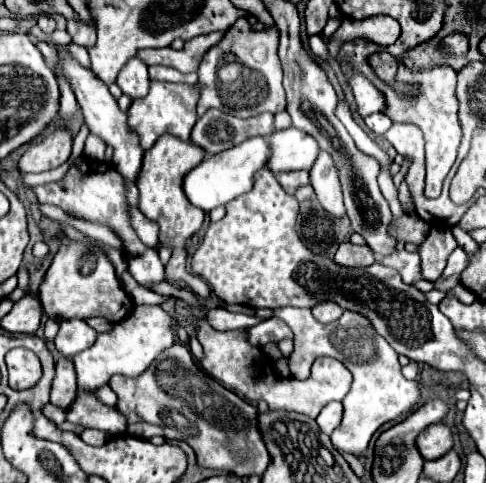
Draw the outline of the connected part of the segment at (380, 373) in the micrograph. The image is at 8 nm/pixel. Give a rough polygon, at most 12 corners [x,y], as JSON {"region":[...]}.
{"region":[[276,308],[294,332],[294,378],[318,356],[354,376],[332,432],[360,454],[420,400],[416,380],[360,312],[320,324],[308,308]]}

